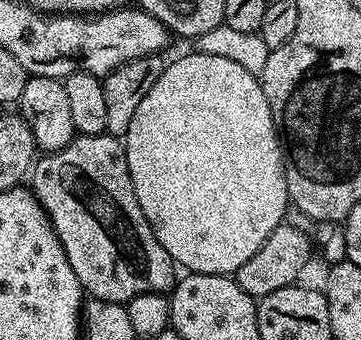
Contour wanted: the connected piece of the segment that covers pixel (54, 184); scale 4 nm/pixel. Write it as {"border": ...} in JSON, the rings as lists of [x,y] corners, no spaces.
{"border":[[[107,132],[81,134],[60,151],[45,153],[41,158],[31,167],[30,189],[48,213],[66,252],[66,260],[70,260],[70,268],[74,268],[74,276],[78,276],[85,295],[127,304],[134,296],[164,294],[175,287],[177,267],[166,248],[158,244],[158,236],[154,236],[146,216],[142,216],[142,208],[138,208],[138,196],[134,196],[134,184],[130,180],[121,139],[113,138]]]}

